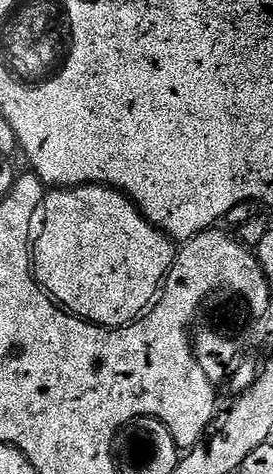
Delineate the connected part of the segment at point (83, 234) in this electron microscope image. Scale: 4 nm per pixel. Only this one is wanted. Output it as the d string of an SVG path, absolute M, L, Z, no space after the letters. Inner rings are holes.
M112 186L53 188L31 216L31 261L38 286L63 310L92 326L129 327L152 307L173 267L178 247L137 211L126 194Z

